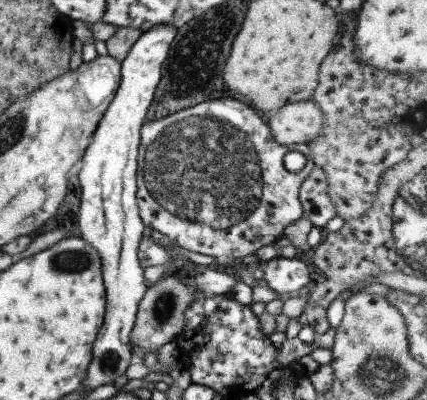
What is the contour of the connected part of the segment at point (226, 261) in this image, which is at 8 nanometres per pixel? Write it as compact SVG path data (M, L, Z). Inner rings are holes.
M212 99L212 101L204 101L204 103L181 109L166 117L146 122L140 128L140 141L136 158L135 196L139 218L143 223L143 227L151 227L159 231L164 237L167 237L170 244L181 246L186 251L193 251L194 253L212 257L217 263L216 268L220 271L234 273L236 268L240 267L236 265L238 259L255 255L255 251L262 246L273 245L282 235L283 229L289 223L296 221L303 215L302 204L300 203L298 194L300 184L314 166L311 157L308 157L309 151L310 145L308 144L280 145L276 143L266 121L264 121L264 115L254 111L249 105L240 103L240 101L234 101L234 99ZM288 151L300 151L302 155L306 155L306 165L296 173L290 173L284 167L283 157Z

